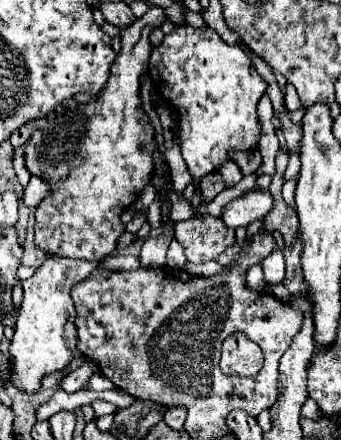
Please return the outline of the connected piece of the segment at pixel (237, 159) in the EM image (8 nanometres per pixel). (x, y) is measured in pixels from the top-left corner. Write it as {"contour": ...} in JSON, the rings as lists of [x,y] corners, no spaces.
{"contour":[[[237,150],[235,154],[231,152],[229,160],[233,160],[233,162],[241,168],[241,174],[243,174],[243,176],[247,176],[249,172],[253,172],[253,170],[257,170],[257,168],[259,168],[261,154],[259,154],[259,150],[247,150],[247,152]]]}

